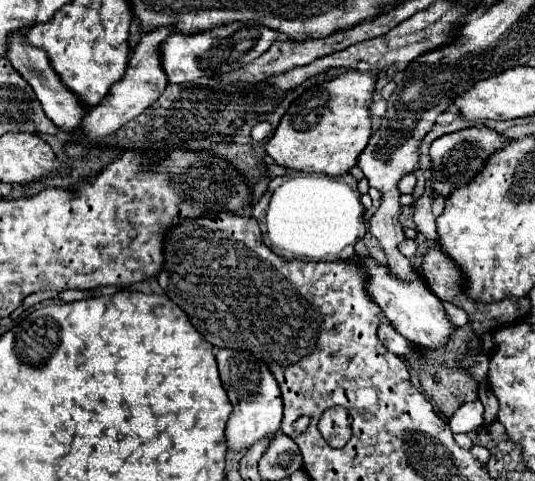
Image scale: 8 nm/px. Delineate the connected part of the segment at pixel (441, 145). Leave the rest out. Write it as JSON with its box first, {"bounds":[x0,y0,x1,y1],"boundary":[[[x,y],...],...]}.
{"bounds":[430,126,510,196],"boundary":[[[484,126],[458,130],[458,132],[452,132],[452,134],[446,134],[446,136],[440,136],[438,140],[434,140],[430,146],[430,158],[432,158],[432,170],[434,170],[434,180],[432,180],[434,196],[436,194],[448,196],[458,186],[468,184],[482,170],[486,158],[492,152],[500,150],[506,142],[510,142],[510,140]]]}

